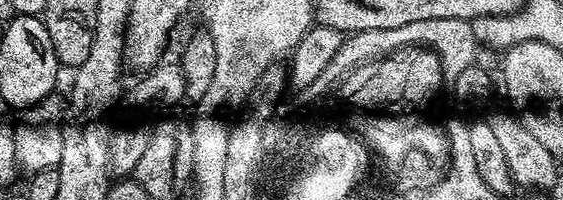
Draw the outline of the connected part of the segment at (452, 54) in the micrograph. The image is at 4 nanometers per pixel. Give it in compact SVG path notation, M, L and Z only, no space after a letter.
M434 18L425 21L413 21L409 25L402 25L398 29L368 29L353 32L346 41L346 53L356 65L371 59L379 59L397 49L423 45L438 54L441 61L443 80L450 83L458 77L463 69L473 66L478 44L474 37L471 22L462 18Z

